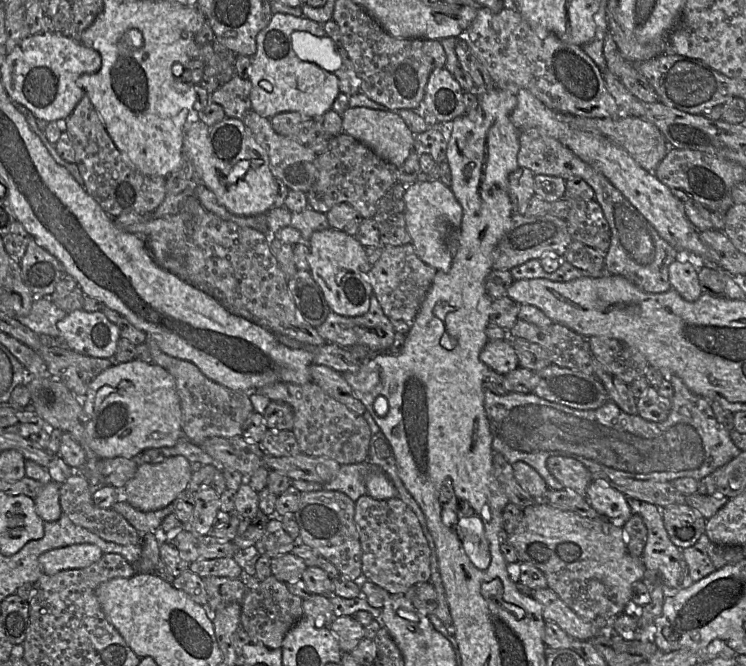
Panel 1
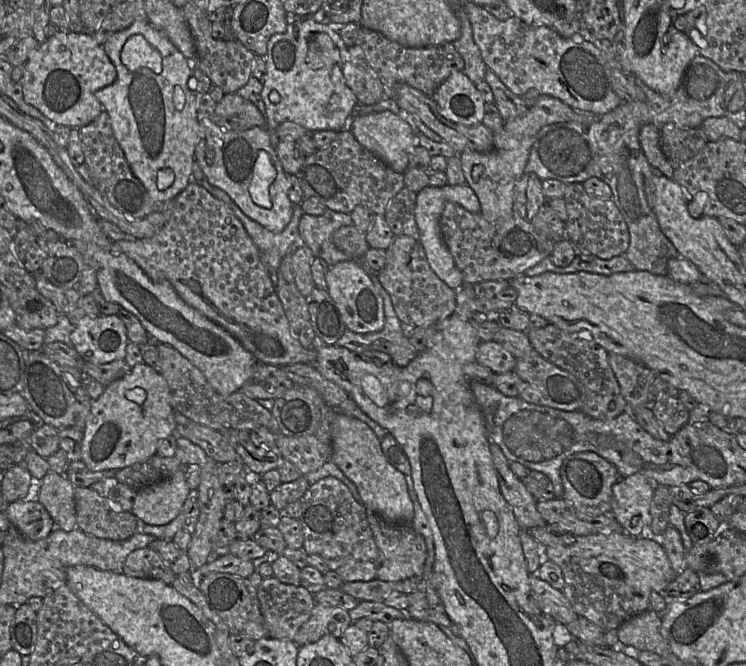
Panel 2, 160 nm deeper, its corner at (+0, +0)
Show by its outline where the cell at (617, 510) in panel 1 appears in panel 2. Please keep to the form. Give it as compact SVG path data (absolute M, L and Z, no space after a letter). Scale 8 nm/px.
M636 473L626 478L620 478L612 487L612 514L626 533L641 536L645 526L650 526L650 506L656 485L645 475Z

